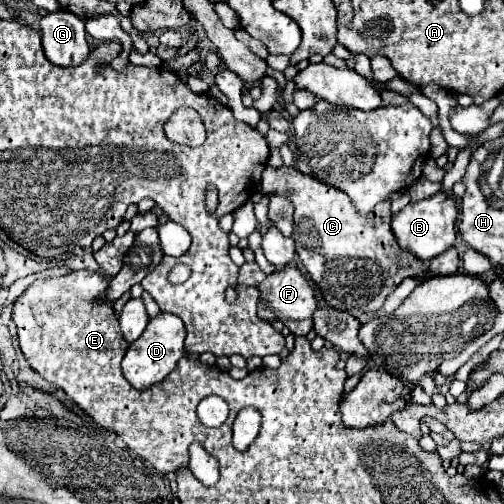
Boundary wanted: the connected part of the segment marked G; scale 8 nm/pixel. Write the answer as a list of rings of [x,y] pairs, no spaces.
[[[52,12],[40,20],[42,48],[46,58],[56,66],[78,66],[90,54],[84,22],[66,12]]]

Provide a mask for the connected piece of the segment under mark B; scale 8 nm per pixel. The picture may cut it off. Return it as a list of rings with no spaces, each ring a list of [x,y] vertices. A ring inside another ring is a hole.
[[[438,192],[420,202],[414,202],[414,204],[410,202],[406,208],[402,208],[398,214],[394,214],[392,216],[392,232],[398,240],[398,244],[402,244],[402,248],[414,252],[422,262],[428,262],[454,244],[456,218],[458,218],[456,198],[452,194]]]

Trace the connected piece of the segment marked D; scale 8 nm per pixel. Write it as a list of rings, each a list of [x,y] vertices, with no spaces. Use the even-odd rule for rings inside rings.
[[[160,312],[158,316],[150,318],[150,322],[148,322],[146,330],[142,332],[142,336],[128,346],[128,352],[122,360],[124,376],[138,390],[150,388],[158,380],[166,378],[176,368],[178,360],[184,356],[184,338],[186,338],[186,330],[184,330],[182,320],[176,314]]]

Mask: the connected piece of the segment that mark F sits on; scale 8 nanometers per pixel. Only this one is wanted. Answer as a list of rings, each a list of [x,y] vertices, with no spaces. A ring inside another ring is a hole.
[[[292,266],[280,268],[280,270],[272,272],[270,276],[266,276],[266,280],[260,282],[256,288],[260,290],[260,300],[264,300],[268,304],[268,308],[274,312],[274,316],[284,326],[288,326],[292,334],[306,336],[312,330],[312,314],[318,306],[317,287],[298,268],[292,268]]]

